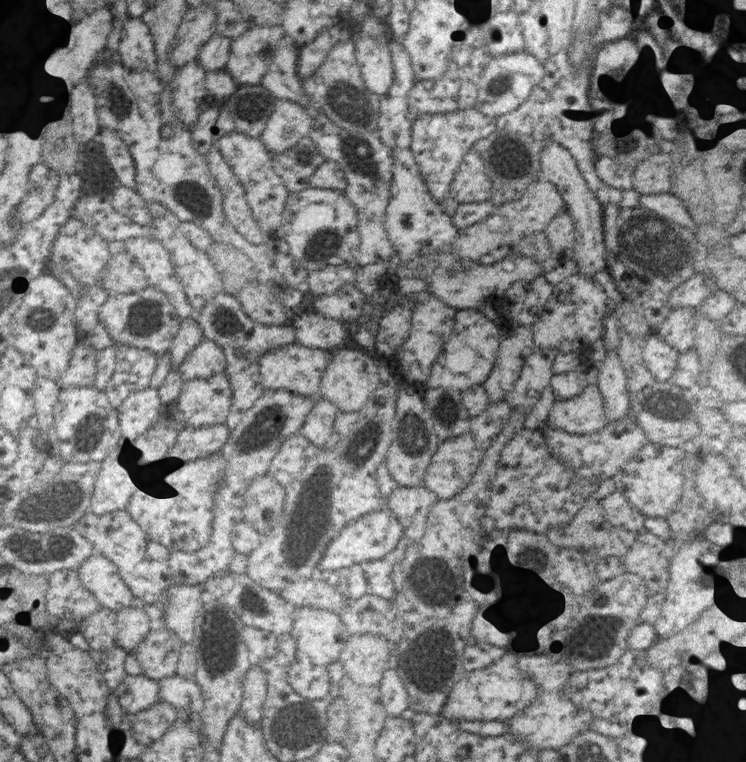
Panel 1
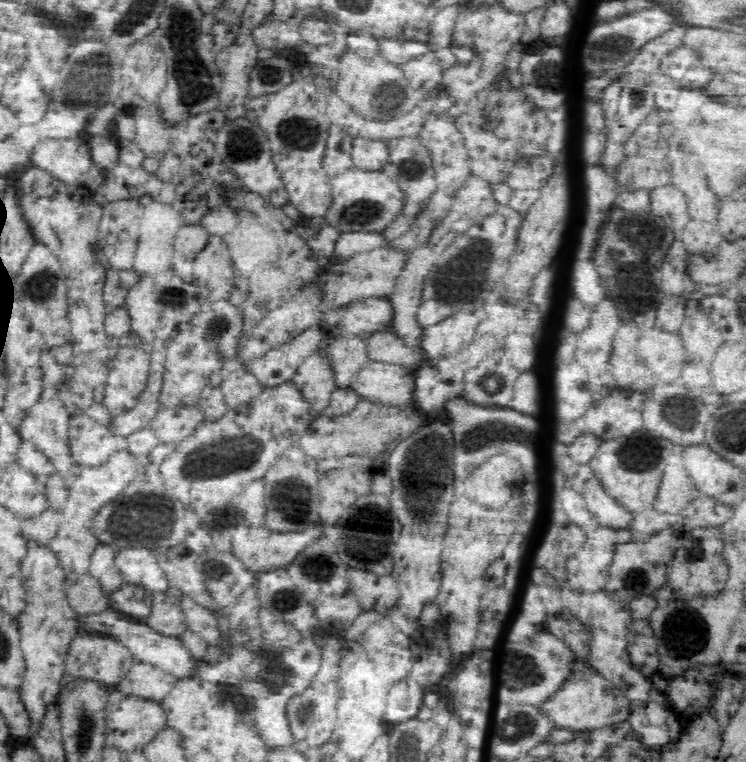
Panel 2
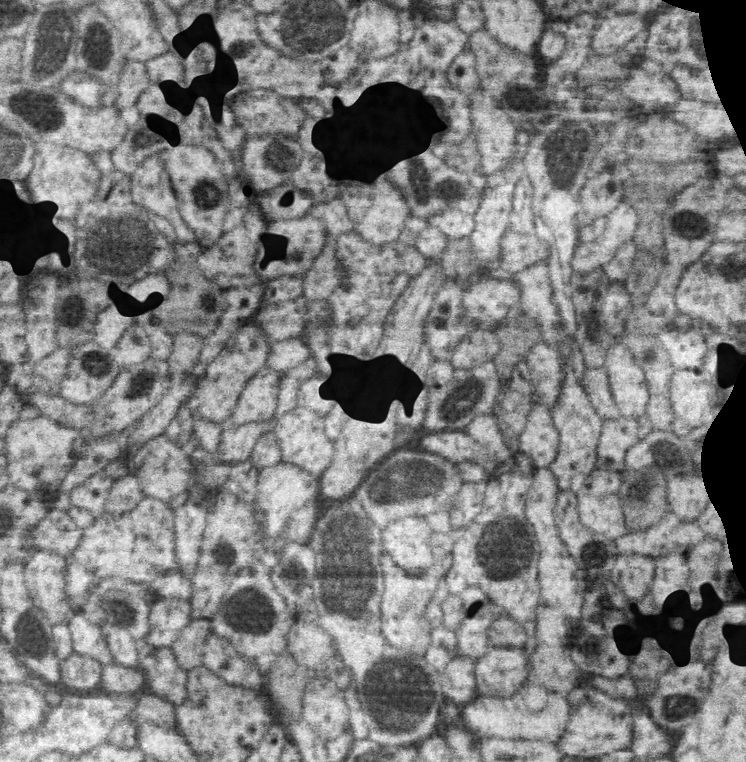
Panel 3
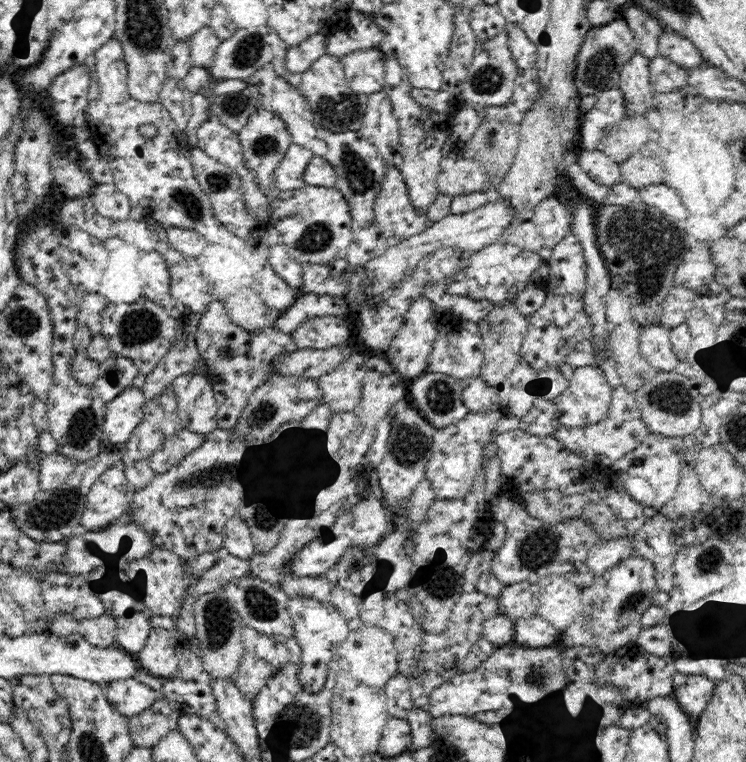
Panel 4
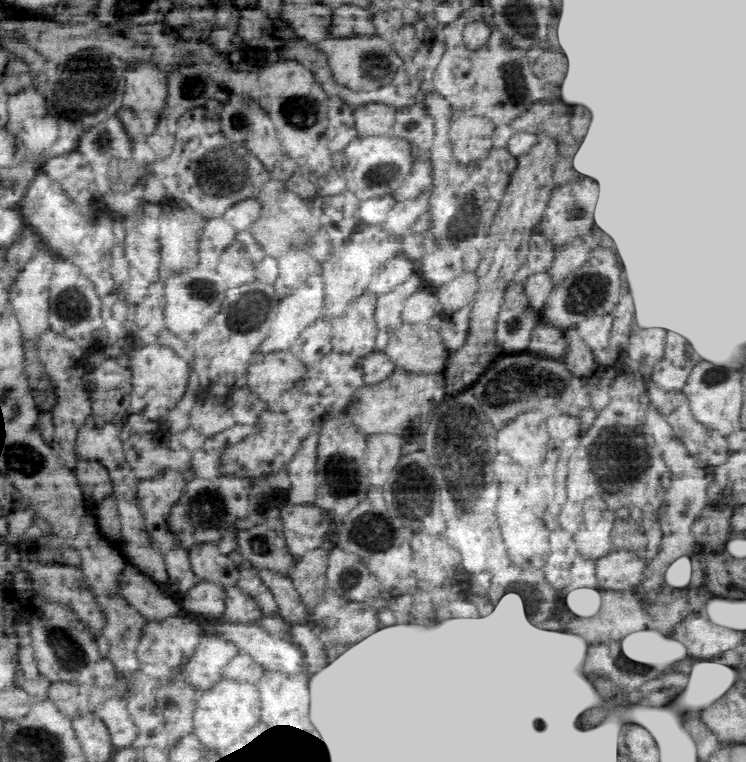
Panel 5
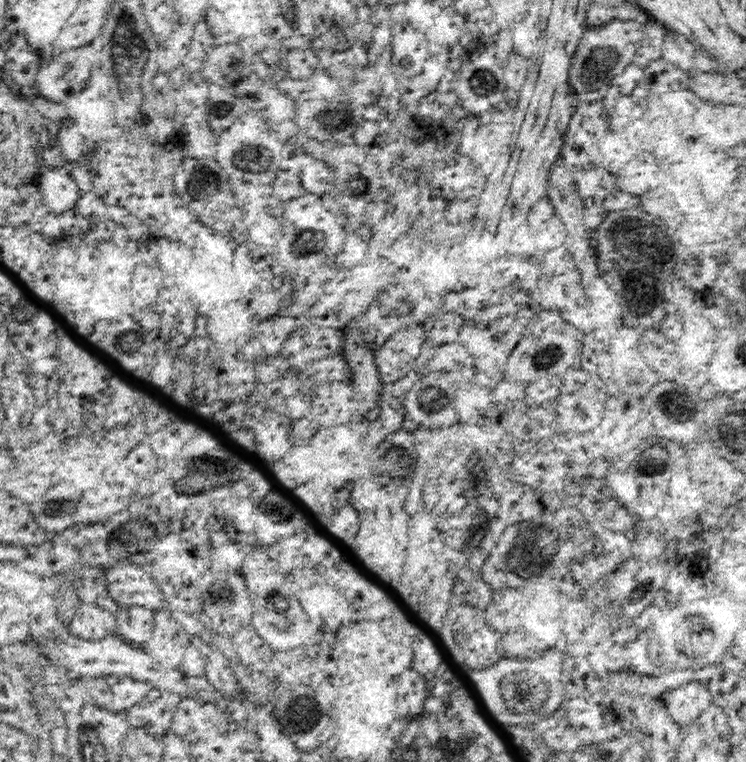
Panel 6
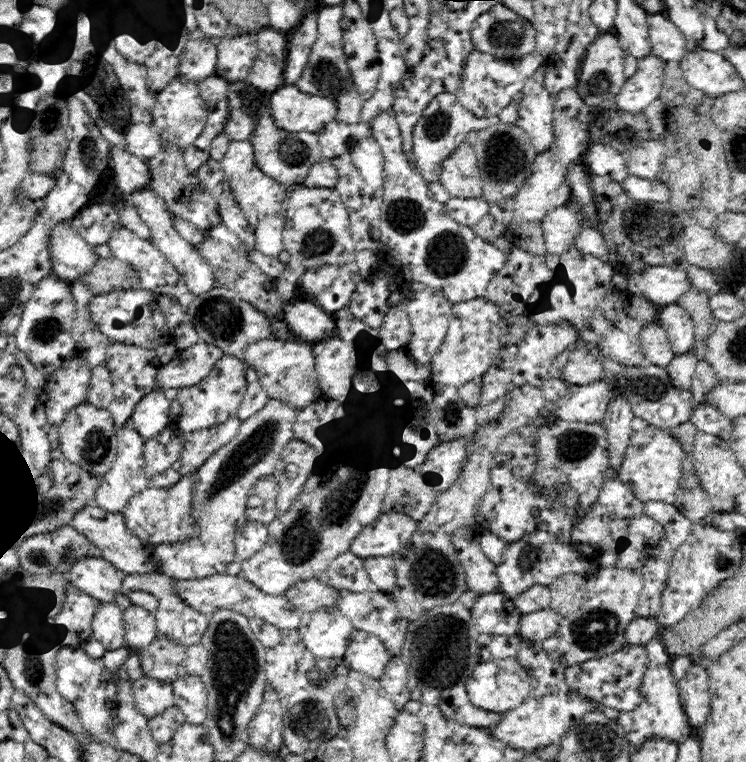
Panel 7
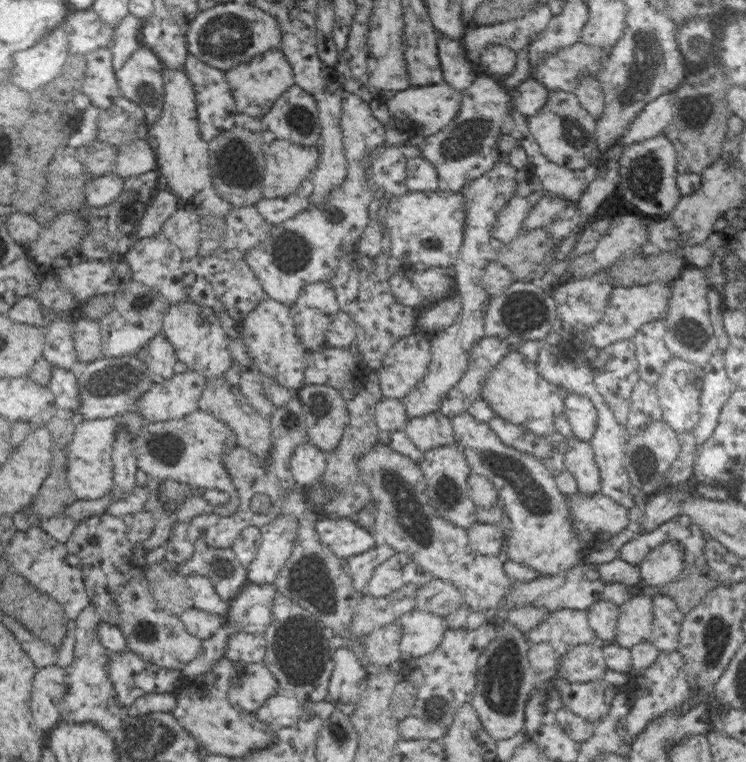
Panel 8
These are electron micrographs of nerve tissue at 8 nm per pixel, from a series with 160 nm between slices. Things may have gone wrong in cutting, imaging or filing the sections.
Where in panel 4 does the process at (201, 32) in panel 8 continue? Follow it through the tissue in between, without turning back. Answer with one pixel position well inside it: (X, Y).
(486, 20)

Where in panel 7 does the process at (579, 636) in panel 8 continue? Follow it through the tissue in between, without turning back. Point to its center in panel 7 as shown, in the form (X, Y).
(175, 619)

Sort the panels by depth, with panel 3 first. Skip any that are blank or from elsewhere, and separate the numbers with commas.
3, 5, 2, 6, 4, 1, 7, 8

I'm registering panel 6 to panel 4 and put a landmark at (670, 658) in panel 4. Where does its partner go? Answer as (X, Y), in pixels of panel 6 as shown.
(660, 669)

